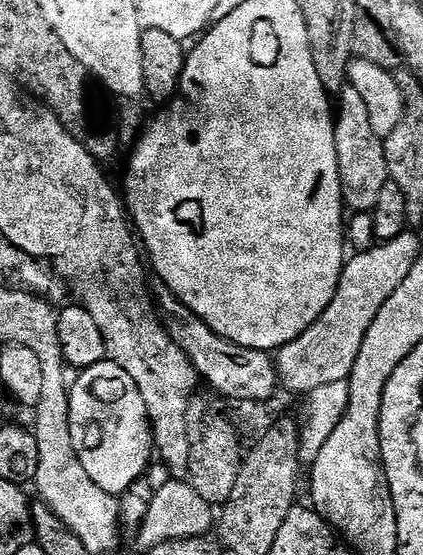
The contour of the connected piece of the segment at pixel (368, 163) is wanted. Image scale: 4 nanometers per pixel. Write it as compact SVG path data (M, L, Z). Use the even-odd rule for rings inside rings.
M345 85L340 88L338 98L340 98L340 107L338 103L334 118L338 173L344 190L344 205L352 213L370 213L374 205L378 205L382 185L390 182L384 141L381 135L374 133L374 125L370 125L370 112L367 111L366 101L362 101L362 93L358 93L358 89Z

